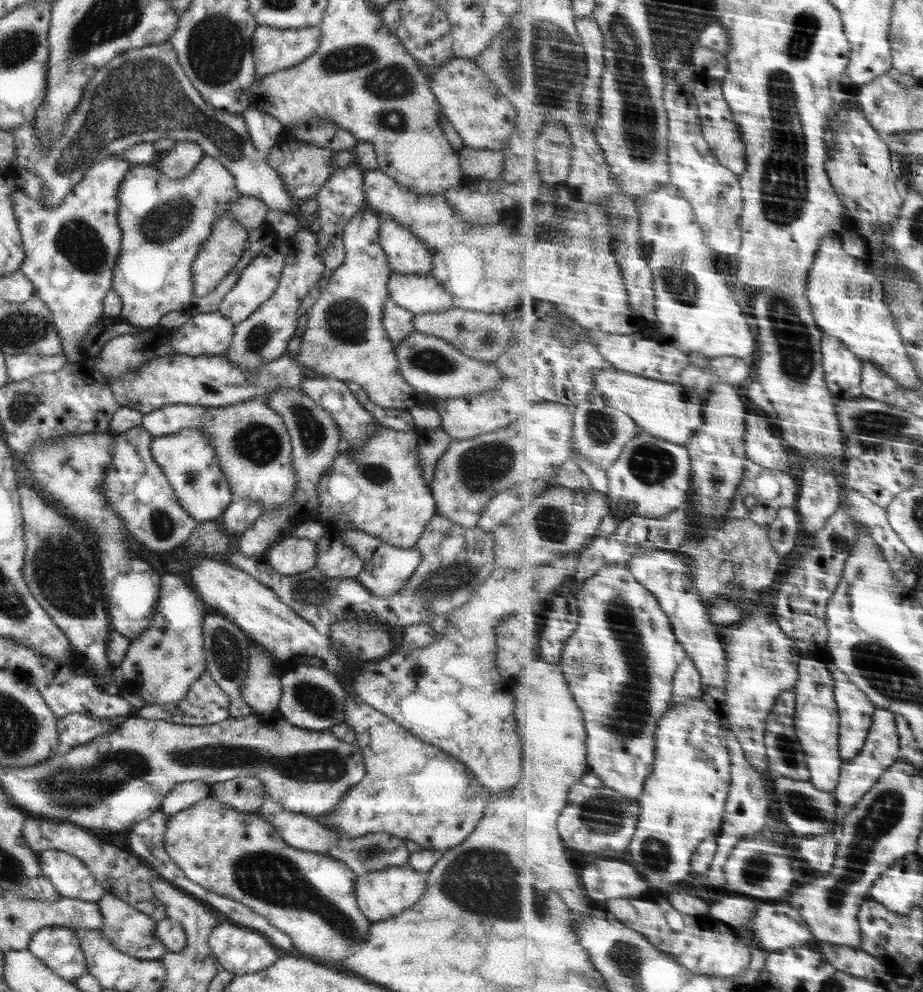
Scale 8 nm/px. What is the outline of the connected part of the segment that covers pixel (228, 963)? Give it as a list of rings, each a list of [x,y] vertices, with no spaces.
[[[229,921],[217,922],[210,931],[208,944],[212,954],[221,965],[221,969],[233,975],[247,975],[264,970],[274,964],[280,957],[280,954],[276,954],[276,950],[274,950],[276,947],[268,942],[264,935]]]

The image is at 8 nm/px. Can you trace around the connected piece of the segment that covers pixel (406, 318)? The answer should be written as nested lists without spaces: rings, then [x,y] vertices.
[[[388,298],[384,304],[384,329],[386,329],[388,338],[395,346],[398,346],[402,340],[406,340],[414,332],[414,323],[412,318],[415,314],[398,306],[392,299]]]

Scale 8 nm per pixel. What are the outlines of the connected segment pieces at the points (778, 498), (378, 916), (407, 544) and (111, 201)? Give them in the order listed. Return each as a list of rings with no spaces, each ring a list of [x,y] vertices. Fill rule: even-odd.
[[[748,462],[747,476],[744,478],[742,486],[739,488],[736,499],[733,501],[733,508],[731,509],[731,518],[752,518],[758,524],[769,526],[778,518],[780,510],[785,507],[797,507],[797,503],[801,498],[801,484],[800,478],[795,474],[784,474],[778,469],[768,469],[766,466]],[[748,496],[755,496],[758,499],[757,509],[753,512],[744,504],[744,500]]]
[[[408,863],[404,866],[386,867],[380,871],[365,873],[355,881],[359,910],[374,923],[394,919],[420,900],[420,896],[427,888],[426,876],[428,874],[417,872]]]
[[[381,426],[375,436],[366,441],[364,448],[360,448],[358,452],[342,450],[336,456],[332,468],[324,472],[324,476],[318,482],[316,490],[319,493],[321,506],[314,514],[315,519],[326,522],[332,515],[346,515],[354,530],[366,532],[398,548],[414,548],[424,532],[424,526],[432,520],[434,514],[437,514],[436,502],[432,497],[430,485],[424,479],[420,457],[416,455],[418,441],[420,441],[420,436],[416,431],[400,432]]]
[[[117,156],[94,164],[56,208],[46,208],[18,189],[10,194],[24,243],[24,262],[19,269],[32,281],[33,294],[52,311],[52,323],[62,339],[64,356],[72,363],[84,360],[78,343],[103,316],[104,298],[112,289],[114,266],[120,256],[122,240],[118,194],[131,167],[132,164]]]

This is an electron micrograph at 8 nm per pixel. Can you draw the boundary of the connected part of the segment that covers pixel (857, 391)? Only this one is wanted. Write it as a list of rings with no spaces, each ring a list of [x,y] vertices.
[[[827,335],[823,338],[824,367],[832,393],[843,400],[865,397],[863,360],[843,340]]]

